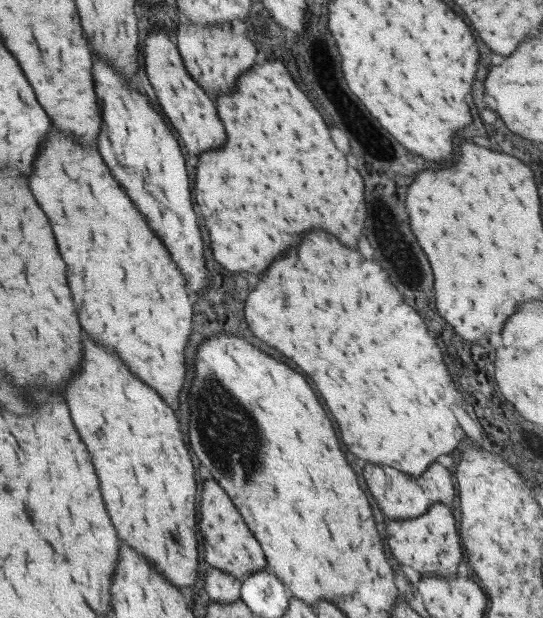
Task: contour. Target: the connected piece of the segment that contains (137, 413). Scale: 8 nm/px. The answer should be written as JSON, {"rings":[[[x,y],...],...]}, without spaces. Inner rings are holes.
{"rings":[[[84,339],[84,361],[82,361],[82,369],[80,373],[76,375],[76,379],[72,383],[68,383],[68,389],[66,389],[66,401],[68,401],[68,407],[70,407],[70,413],[72,413],[72,423],[76,427],[76,431],[80,433],[82,441],[88,445],[88,455],[94,463],[94,469],[98,473],[98,479],[100,479],[100,491],[102,491],[102,497],[106,501],[106,509],[108,509],[108,515],[112,517],[112,525],[116,527],[116,533],[118,537],[133,547],[139,555],[143,555],[149,563],[153,563],[153,567],[161,573],[176,589],[184,592],[189,602],[193,601],[193,589],[196,585],[196,577],[198,577],[198,539],[196,539],[196,533],[194,533],[194,527],[196,527],[196,477],[194,477],[194,467],[192,467],[192,459],[184,447],[184,441],[182,441],[182,433],[180,433],[180,425],[178,425],[178,419],[174,415],[174,411],[158,397],[158,393],[154,393],[154,389],[150,389],[148,385],[144,385],[140,379],[136,379],[128,367],[116,357],[112,355],[110,351],[104,351],[102,347],[96,347],[98,343],[90,341],[90,339]]]}

